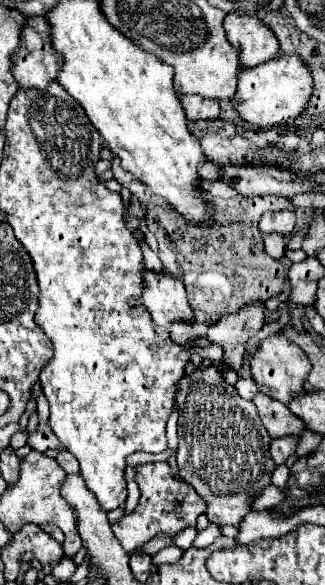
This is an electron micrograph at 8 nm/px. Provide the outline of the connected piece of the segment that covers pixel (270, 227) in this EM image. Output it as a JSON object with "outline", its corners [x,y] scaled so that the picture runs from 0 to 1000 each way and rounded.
{"outline":[[[822,361],[797,378],[797,391],[809,402],[871,402],[889,405],[908,395],[908,364],[902,361]]]}

